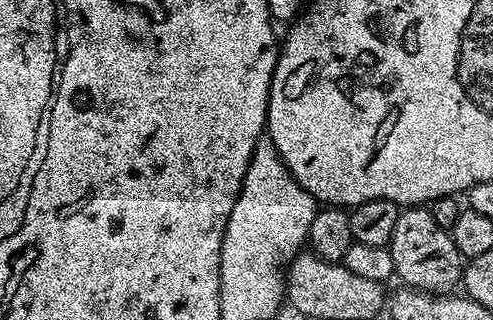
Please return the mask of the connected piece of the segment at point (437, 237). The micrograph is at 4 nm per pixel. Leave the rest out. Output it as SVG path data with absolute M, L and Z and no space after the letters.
M412 206L403 209L396 220L396 228L392 228L392 236L388 243L388 249L394 264L394 273L397 281L403 287L411 290L423 290L426 294L437 294L446 296L451 293L454 285L461 283L464 278L464 259L462 253L456 248L452 236L448 230L440 228L436 224L436 219L432 217L432 212L426 206Z

